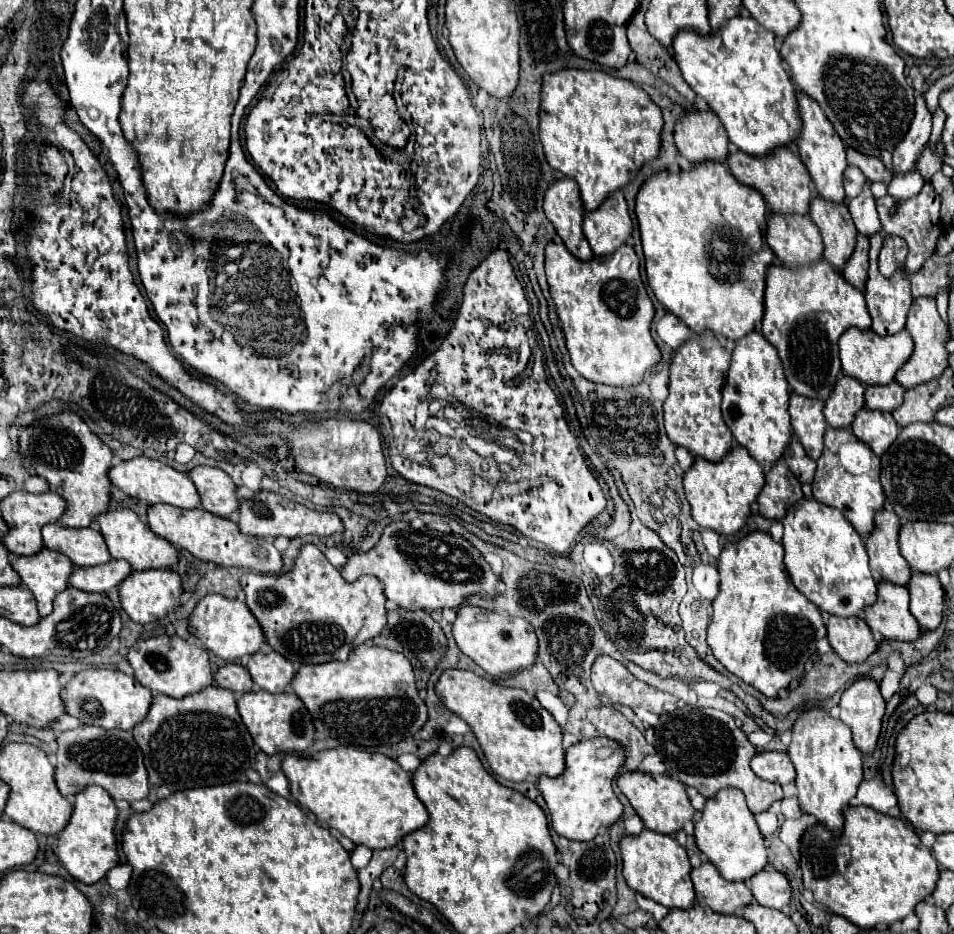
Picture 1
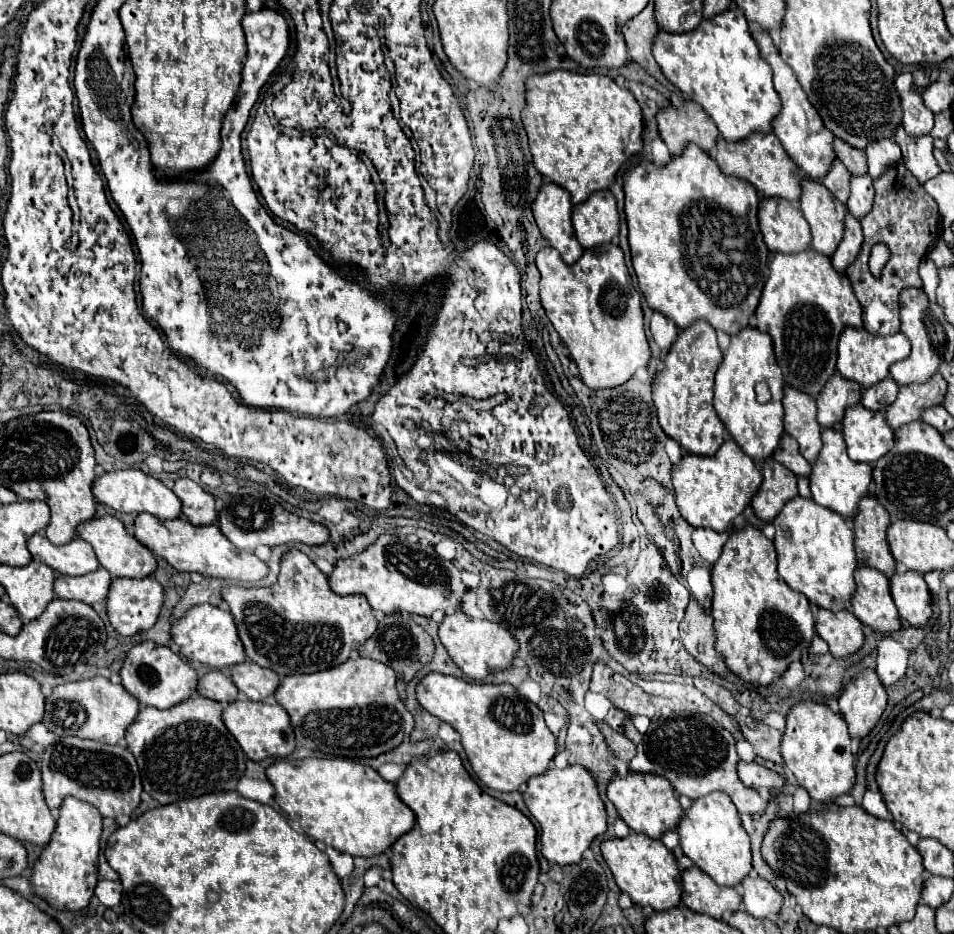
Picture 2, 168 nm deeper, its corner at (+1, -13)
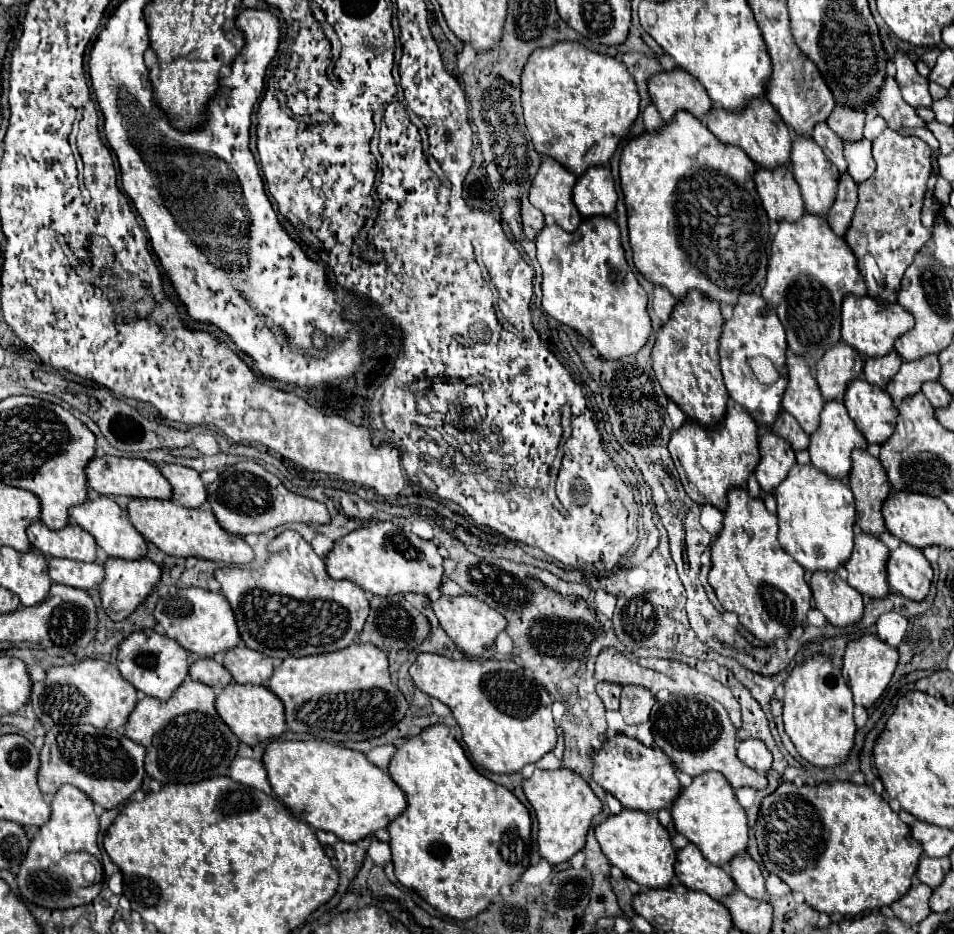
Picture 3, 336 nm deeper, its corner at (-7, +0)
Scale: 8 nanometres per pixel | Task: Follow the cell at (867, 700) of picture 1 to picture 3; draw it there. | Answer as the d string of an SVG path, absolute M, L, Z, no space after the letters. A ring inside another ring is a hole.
M865 634L859 640L853 640L847 644L845 656L843 656L843 678L849 684L853 692L853 702L863 708L871 708L875 700L885 692L887 684L891 682L891 676L897 666L897 650L891 650L885 642L881 642L873 634Z

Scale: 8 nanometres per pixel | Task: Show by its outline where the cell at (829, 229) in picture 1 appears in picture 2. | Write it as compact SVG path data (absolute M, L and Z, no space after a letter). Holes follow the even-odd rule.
M803 177L799 209L811 227L811 245L823 255L833 255L831 251L835 251L843 239L843 219L847 207L839 203L839 199L835 199L835 195L831 195L823 183Z

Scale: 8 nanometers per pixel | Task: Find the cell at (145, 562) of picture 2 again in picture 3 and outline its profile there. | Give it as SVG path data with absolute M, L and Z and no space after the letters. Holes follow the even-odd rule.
M99 496L97 500L85 500L79 506L73 506L69 510L69 516L73 522L77 522L79 526L83 526L99 544L99 548L103 548L111 558L123 558L123 560L139 560L147 556L147 542L145 538L141 538L141 534L135 530L135 526L131 526L129 514L125 510L119 508L119 504L109 498L109 496Z

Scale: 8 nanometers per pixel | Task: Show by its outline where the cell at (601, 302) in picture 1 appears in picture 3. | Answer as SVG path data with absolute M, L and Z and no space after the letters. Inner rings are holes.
M607 216L583 218L579 230L573 234L561 226L551 224L537 236L537 260L543 268L543 310L555 320L577 330L585 340L593 344L603 360L619 360L637 354L649 340L651 318L647 314L647 292L637 282L635 272L627 264L621 244L621 232L615 220Z

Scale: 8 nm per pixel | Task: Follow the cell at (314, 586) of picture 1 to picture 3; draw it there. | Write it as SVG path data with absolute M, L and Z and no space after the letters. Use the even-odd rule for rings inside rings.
M285 530L269 544L269 560L263 568L251 570L241 566L229 566L215 570L215 578L221 584L225 598L229 600L231 608L235 610L239 634L243 642L251 650L259 650L271 658L285 660L289 656L311 656L311 654L325 654L335 652L351 646L363 624L369 616L369 600L365 592L349 582L349 580L333 580L327 570L323 558L319 558L311 544L297 532Z

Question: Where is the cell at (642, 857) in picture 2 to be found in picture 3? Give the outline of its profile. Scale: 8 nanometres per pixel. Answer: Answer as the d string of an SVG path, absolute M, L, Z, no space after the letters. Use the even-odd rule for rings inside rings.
M623 810L617 816L609 816L595 828L597 842L603 854L613 866L617 866L629 880L643 888L669 888L675 876L677 850L671 844L669 832L659 824L657 814L645 814L635 810Z

